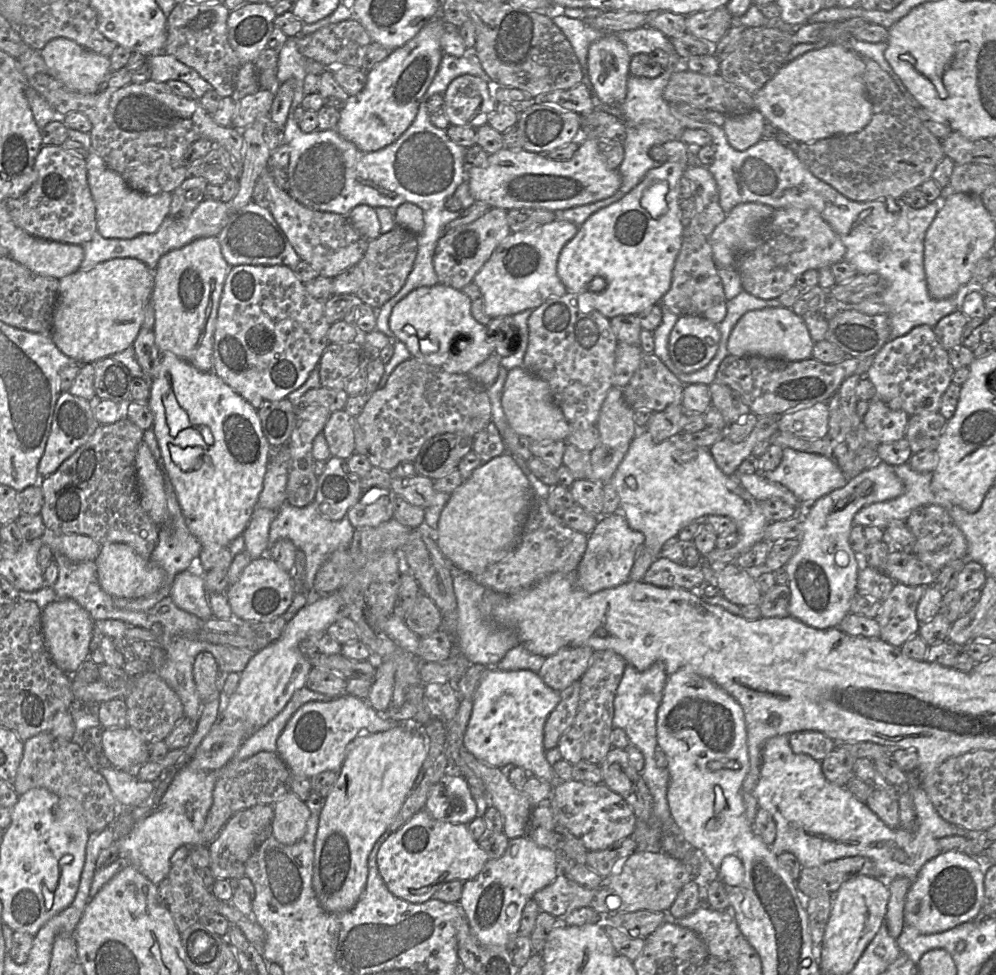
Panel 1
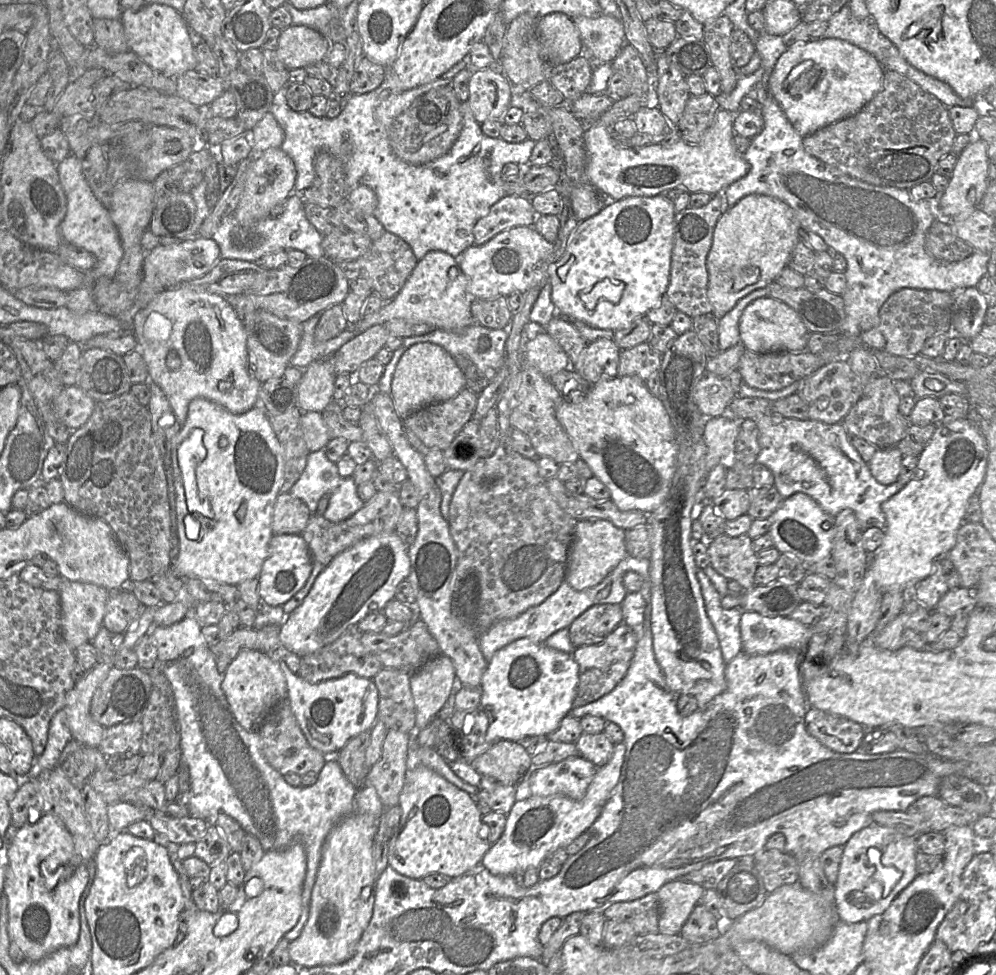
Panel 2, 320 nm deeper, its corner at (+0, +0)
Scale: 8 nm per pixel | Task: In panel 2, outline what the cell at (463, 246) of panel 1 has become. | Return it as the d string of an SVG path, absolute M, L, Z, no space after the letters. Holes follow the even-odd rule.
M505 195L493 204L488 214L480 218L473 228L474 244L483 245L495 235L516 226L533 227L538 214L532 206L531 198L527 196Z

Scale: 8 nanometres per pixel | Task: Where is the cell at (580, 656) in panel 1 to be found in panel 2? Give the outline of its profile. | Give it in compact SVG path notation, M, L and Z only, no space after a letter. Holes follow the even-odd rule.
M597 604L578 616L568 627L575 648L601 642L623 621L621 604Z

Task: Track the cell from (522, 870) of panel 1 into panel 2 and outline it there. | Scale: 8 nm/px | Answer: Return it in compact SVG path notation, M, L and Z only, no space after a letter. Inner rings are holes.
M615 744L613 754L602 767L598 767L584 797L572 800L565 796L534 796L516 801L507 814L505 830L500 839L484 855L481 865L494 876L514 876L529 868L538 868L559 847L566 847L599 817L616 787L624 763L626 745Z

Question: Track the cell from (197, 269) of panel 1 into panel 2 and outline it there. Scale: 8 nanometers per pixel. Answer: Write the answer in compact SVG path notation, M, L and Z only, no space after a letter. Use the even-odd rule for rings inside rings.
M187 287L164 290L136 313L132 331L147 366L148 382L155 383L165 392L181 425L187 418L189 403L195 398L213 401L233 414L245 413L260 404L262 384L249 372L246 330L225 297Z

